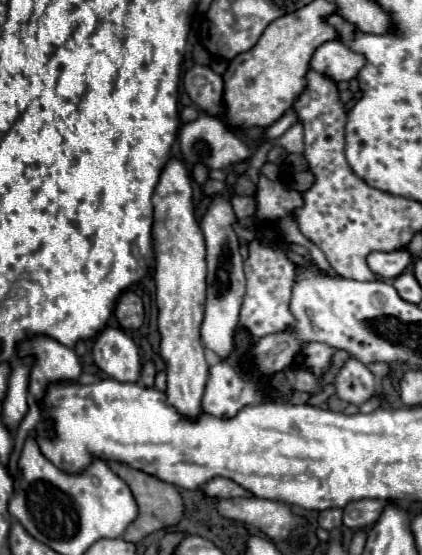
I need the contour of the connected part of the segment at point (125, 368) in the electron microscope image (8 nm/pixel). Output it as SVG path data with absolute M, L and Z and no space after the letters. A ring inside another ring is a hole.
M105 327L91 349L95 365L117 381L135 383L141 371L141 357L135 341L119 327Z

